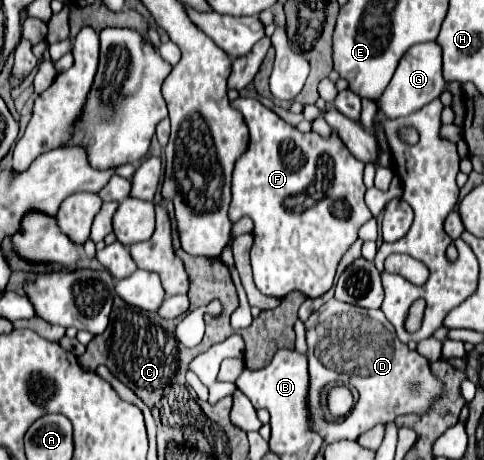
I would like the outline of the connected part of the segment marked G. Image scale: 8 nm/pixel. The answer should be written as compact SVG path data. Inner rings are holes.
M425 42L425 44L413 46L401 58L389 86L385 88L383 96L379 96L379 100L375 104L377 104L377 110L383 112L385 118L401 118L401 116L409 116L409 114L417 112L431 100L439 98L443 88L445 88L445 80L442 76L442 56L439 46L437 46L437 42Z

